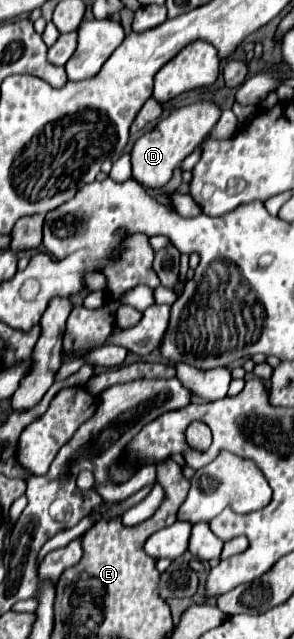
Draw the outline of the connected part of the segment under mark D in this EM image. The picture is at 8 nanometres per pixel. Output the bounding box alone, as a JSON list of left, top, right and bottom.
[131,101,221,189]

